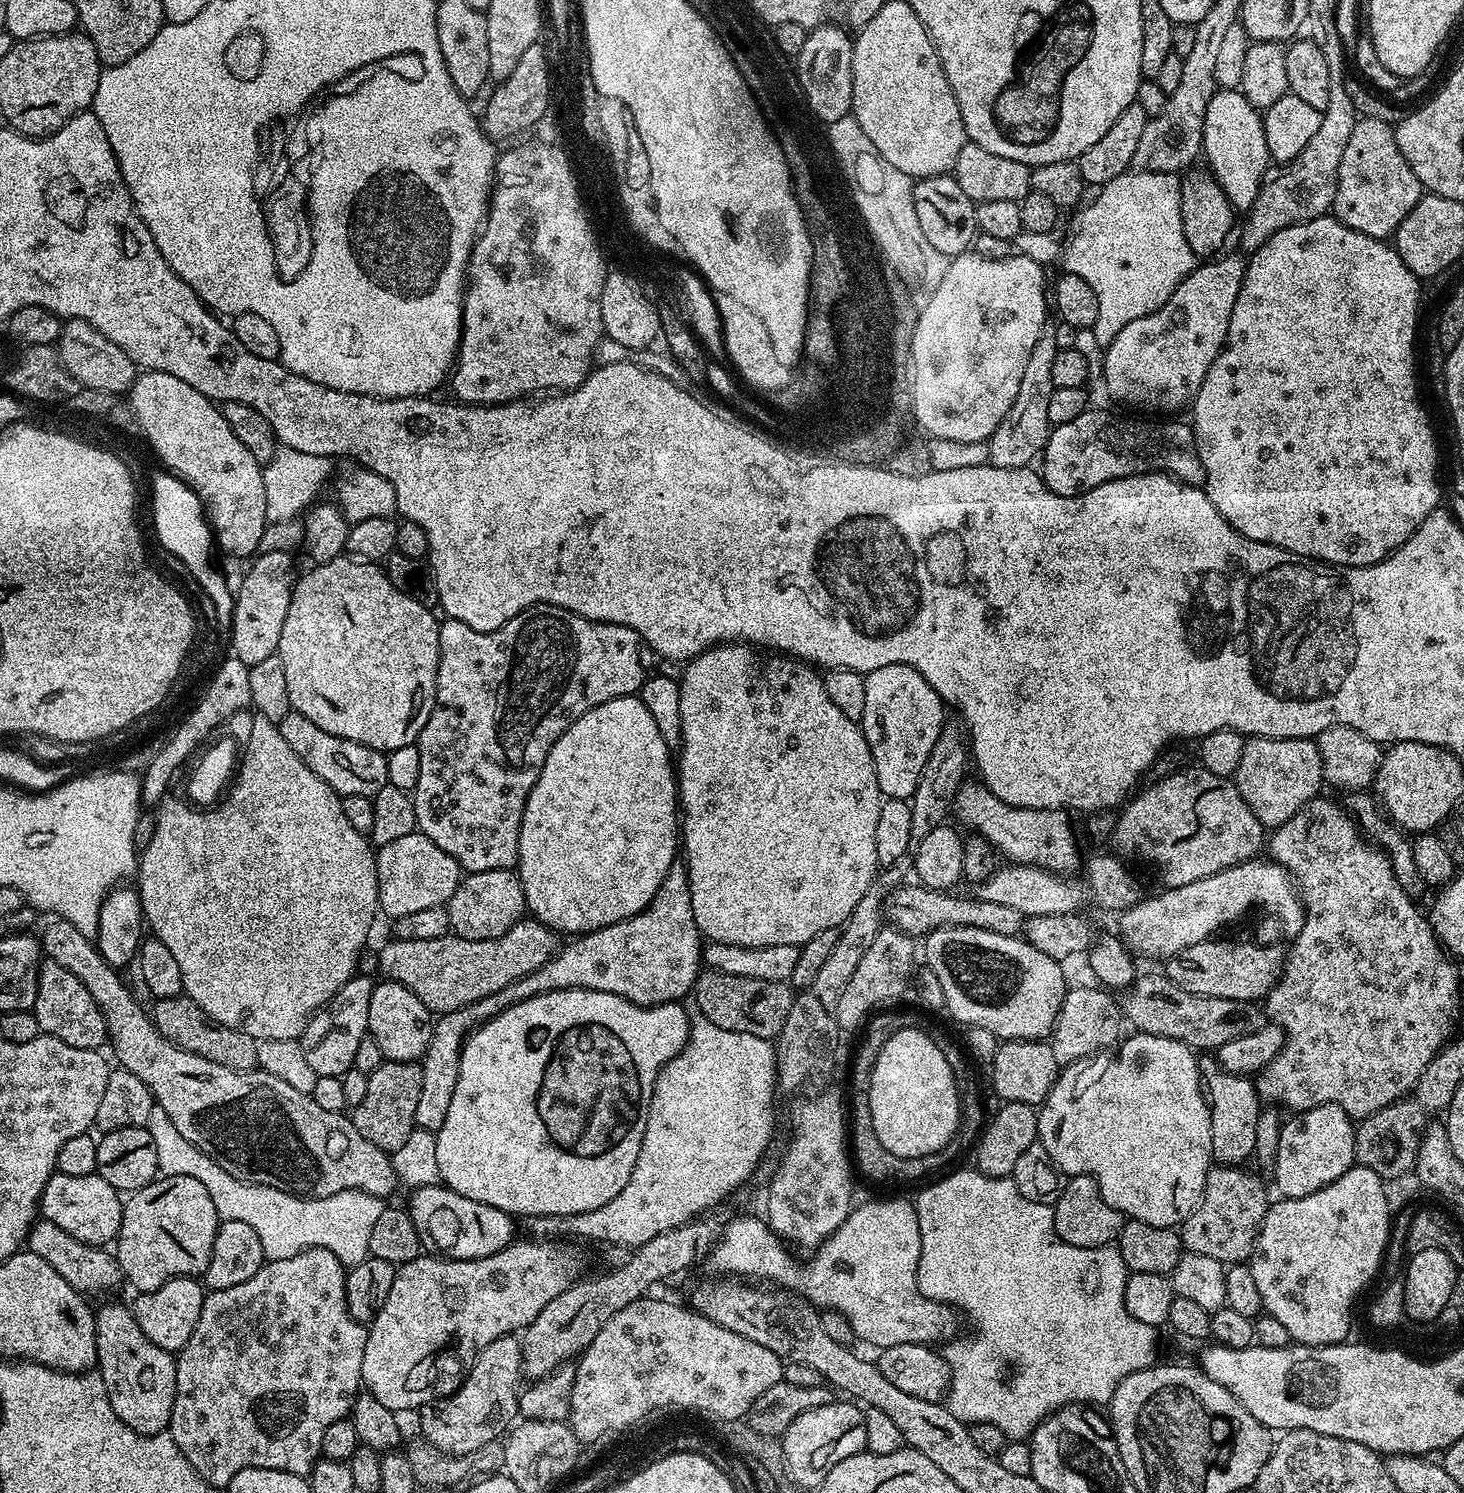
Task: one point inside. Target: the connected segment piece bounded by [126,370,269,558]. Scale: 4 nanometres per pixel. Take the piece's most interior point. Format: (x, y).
(193, 439)

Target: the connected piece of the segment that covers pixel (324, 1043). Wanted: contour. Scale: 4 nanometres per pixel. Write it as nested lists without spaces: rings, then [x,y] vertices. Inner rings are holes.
[[[357,974],[334,994],[331,1002],[324,1005],[306,1026],[300,1037],[300,1045],[306,1053],[309,1065],[317,1076],[343,1076],[351,1070],[354,1053],[358,1050],[362,1038],[368,1035],[368,1015],[370,1014],[370,994],[374,980],[363,974]]]

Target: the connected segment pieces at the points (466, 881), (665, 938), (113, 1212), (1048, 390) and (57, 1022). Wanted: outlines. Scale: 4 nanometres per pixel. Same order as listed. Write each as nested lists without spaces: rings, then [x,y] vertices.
[[[506,868],[469,872],[461,879],[446,907],[450,929],[455,935],[471,940],[502,938],[525,915],[524,887],[520,885],[519,875]]]
[[[678,858],[666,870],[666,878],[662,878],[662,886],[658,886],[658,894],[638,914],[628,920],[614,922],[605,928],[577,935],[568,945],[561,947],[538,970],[518,978],[518,982],[510,982],[502,990],[482,998],[465,1008],[443,1013],[433,1023],[430,1046],[422,1057],[422,1094],[418,1098],[418,1106],[414,1110],[416,1128],[437,1132],[446,1122],[446,1113],[450,1110],[450,1101],[454,1099],[454,1086],[458,1086],[458,1070],[460,1069],[460,1051],[470,1033],[481,1024],[492,1020],[501,1012],[526,998],[534,998],[539,992],[553,992],[567,988],[585,988],[586,990],[602,990],[606,994],[618,994],[618,998],[626,998],[643,1008],[652,1008],[655,1004],[671,1004],[683,1001],[684,995],[691,993],[696,987],[696,978],[702,971],[702,937],[698,930],[698,922],[694,922],[694,906],[690,903],[690,878],[688,865]]]
[[[56,1172],[42,1190],[38,1212],[43,1219],[66,1230],[66,1234],[78,1238],[78,1242],[108,1246],[120,1235],[124,1206],[121,1193],[106,1178],[95,1174],[74,1178],[74,1174]]]
[[[1051,331],[1041,332],[1034,350],[1030,350],[1030,358],[1026,358],[1026,370],[1022,370],[1022,382],[1018,382],[1018,398],[1014,398],[1007,420],[992,431],[987,441],[988,459],[995,468],[1027,468],[1035,456],[1037,459],[1043,453],[1050,431],[1046,409],[1053,390],[1050,373],[1057,351]]]
[[[45,959],[41,963],[39,972],[36,973],[36,981],[38,982],[38,992],[34,1011],[43,1035],[58,1038],[62,1042],[66,1042],[66,1046],[97,1050],[105,1047],[108,1040],[108,1027],[102,1010],[98,1010],[90,990],[86,990],[86,986],[82,982],[78,982],[78,978],[74,978],[74,974],[70,974],[70,970],[58,966],[58,962]]]

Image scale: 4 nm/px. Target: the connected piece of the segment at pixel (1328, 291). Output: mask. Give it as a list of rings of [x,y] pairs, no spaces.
[[[1331,214],[1278,230],[1278,234],[1274,234],[1257,252],[1247,257],[1244,281],[1238,290],[1238,302],[1234,302],[1234,310],[1230,314],[1230,326],[1228,336],[1224,339],[1224,349],[1220,351],[1218,358],[1214,358],[1214,366],[1206,370],[1206,378],[1202,378],[1202,386],[1190,405],[1192,433],[1198,446],[1198,458],[1202,458],[1204,493],[1210,498],[1210,502],[1214,502],[1214,510],[1218,510],[1218,514],[1222,514],[1222,518],[1226,518],[1226,522],[1230,522],[1234,530],[1246,534],[1246,538],[1254,538],[1263,544],[1273,544],[1287,552],[1305,556],[1307,560],[1319,560],[1342,568],[1365,568],[1397,552],[1412,537],[1414,530],[1422,526],[1424,519],[1435,508],[1441,507],[1440,480],[1436,477],[1436,463],[1440,460],[1440,452],[1436,449],[1436,432],[1428,421],[1427,410],[1420,405],[1419,394],[1416,393],[1416,319],[1420,316],[1420,284],[1421,281],[1408,269],[1406,262],[1402,262],[1402,258],[1391,243],[1370,238],[1358,230],[1350,230],[1350,226],[1346,226]]]

